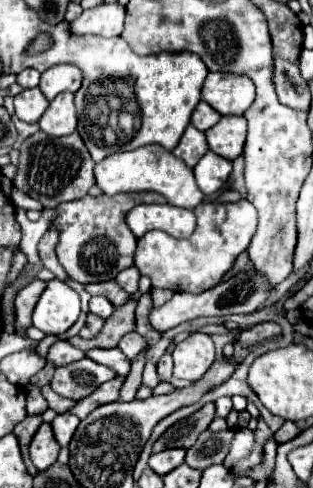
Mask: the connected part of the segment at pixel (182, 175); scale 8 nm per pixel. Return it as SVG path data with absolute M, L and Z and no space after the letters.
M146 145L134 151L118 151L108 155L104 161L96 163L94 167L96 185L106 195L118 195L118 193L134 193L134 191L156 191L164 195L170 205L182 207L182 209L194 209L204 201L204 193L198 189L192 169L188 169L182 159L174 157L170 151L162 149L160 145Z

